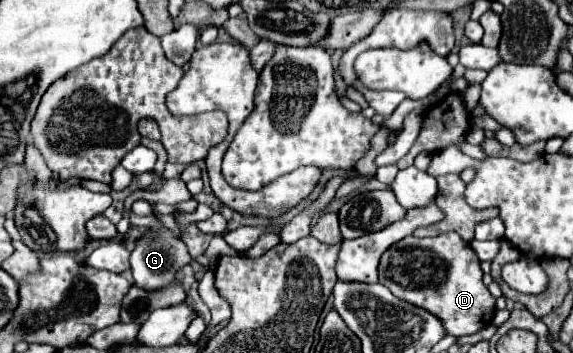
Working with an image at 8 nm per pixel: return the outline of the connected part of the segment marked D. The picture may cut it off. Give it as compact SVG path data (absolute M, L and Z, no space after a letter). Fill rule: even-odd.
M453 231L427 239L411 235L393 243L381 257L379 283L399 299L423 307L441 319L445 333L453 337L477 333L489 325L495 315L495 297L483 283L479 257L469 243Z

